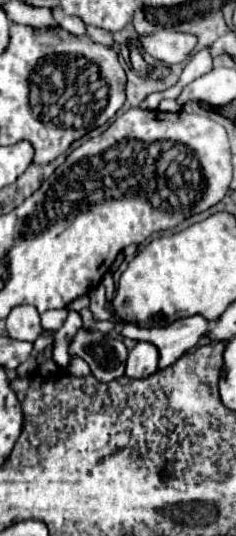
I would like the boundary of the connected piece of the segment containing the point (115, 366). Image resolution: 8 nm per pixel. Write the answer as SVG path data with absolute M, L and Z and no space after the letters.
M79 329L69 353L85 359L91 367L91 373L103 383L109 383L125 373L127 347L121 339L107 339L103 333Z

